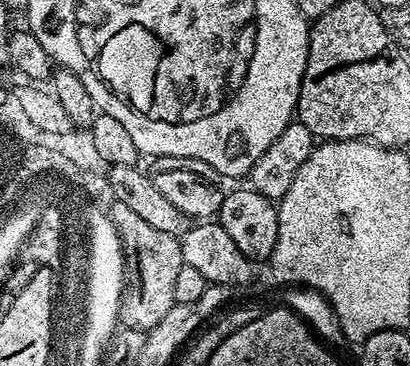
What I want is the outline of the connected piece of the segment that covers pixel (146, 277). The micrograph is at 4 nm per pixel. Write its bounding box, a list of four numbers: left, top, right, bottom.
[110,201,184,332]

